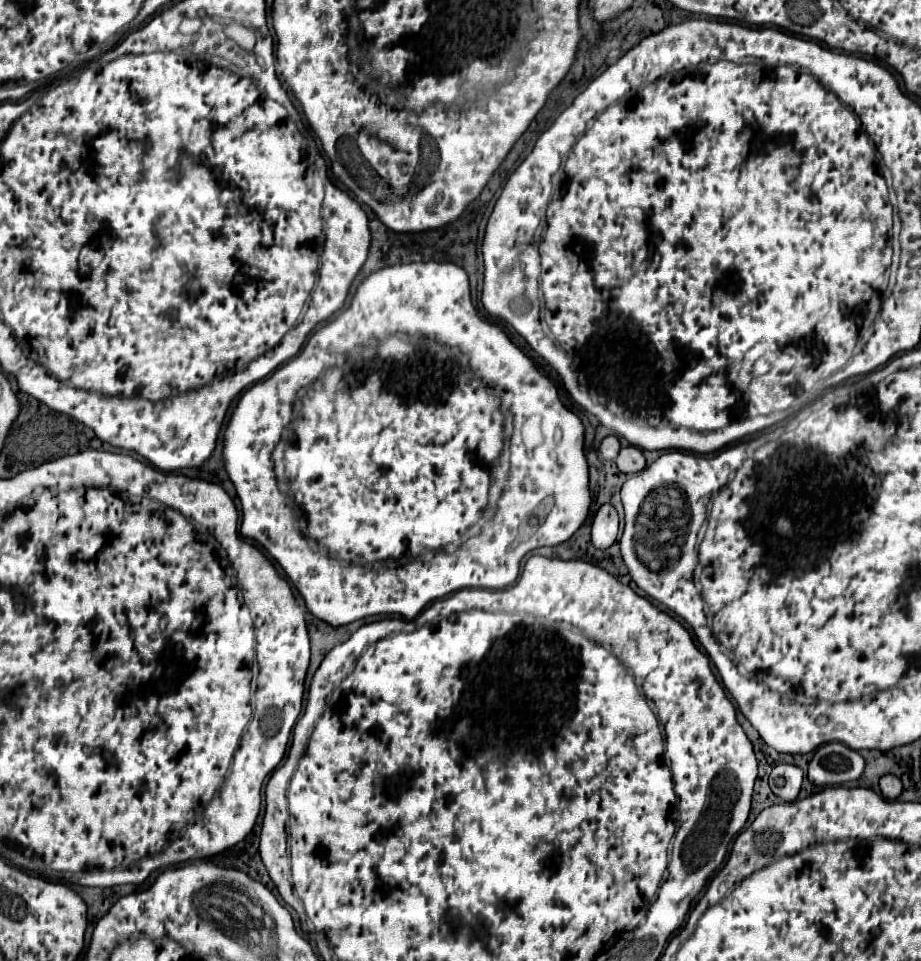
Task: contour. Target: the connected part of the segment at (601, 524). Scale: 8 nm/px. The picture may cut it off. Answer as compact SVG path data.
M603 505L591 525L591 541L597 549L607 549L613 545L617 539L617 527L619 527L619 517L613 505Z

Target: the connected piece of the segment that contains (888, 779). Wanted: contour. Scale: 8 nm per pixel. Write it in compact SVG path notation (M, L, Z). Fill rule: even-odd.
M885 775L879 781L879 789L881 789L881 795L885 799L893 801L893 799L897 799L901 795L901 781L895 775Z

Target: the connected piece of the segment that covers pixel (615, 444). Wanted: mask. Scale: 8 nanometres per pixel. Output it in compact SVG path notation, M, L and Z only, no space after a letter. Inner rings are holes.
M617 435L605 437L605 439L601 441L601 445L599 445L601 455L603 455L605 459L609 459L609 461L615 461L615 457L619 455L619 449L621 449L621 441L617 439Z

